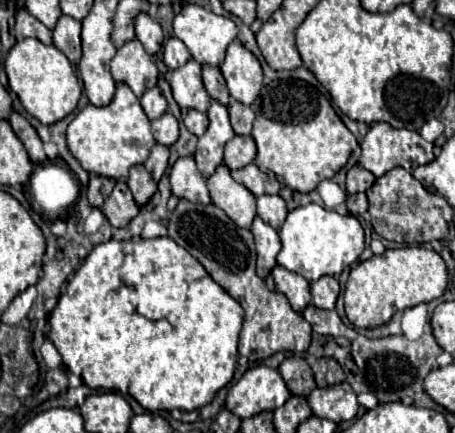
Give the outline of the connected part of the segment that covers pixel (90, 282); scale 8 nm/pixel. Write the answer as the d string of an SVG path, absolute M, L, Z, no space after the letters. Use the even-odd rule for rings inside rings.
M168 236L162 238L152 238L152 240L108 240L104 244L94 246L94 250L86 256L84 264L78 268L78 272L72 276L72 280L66 284L64 294L60 296L56 308L52 310L48 322L50 322L50 340L54 342L56 350L62 356L62 364L66 366L68 372L82 376L84 384L88 388L102 388L102 390L114 390L120 394L128 394L132 396L144 410L148 412L160 412L160 410L198 410L206 404L212 402L214 394L224 388L236 370L236 362L238 362L238 336L240 336L240 328L242 328L242 316L244 310L242 306L220 286L216 284L210 274L204 270L204 266L192 258L184 248L180 248L174 240L170 240Z

